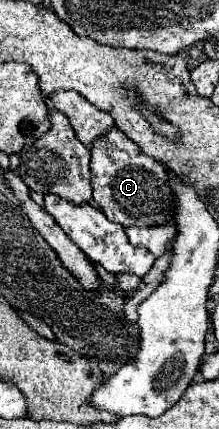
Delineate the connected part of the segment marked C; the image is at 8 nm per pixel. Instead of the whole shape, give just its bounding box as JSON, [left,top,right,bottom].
[92,127,176,227]

